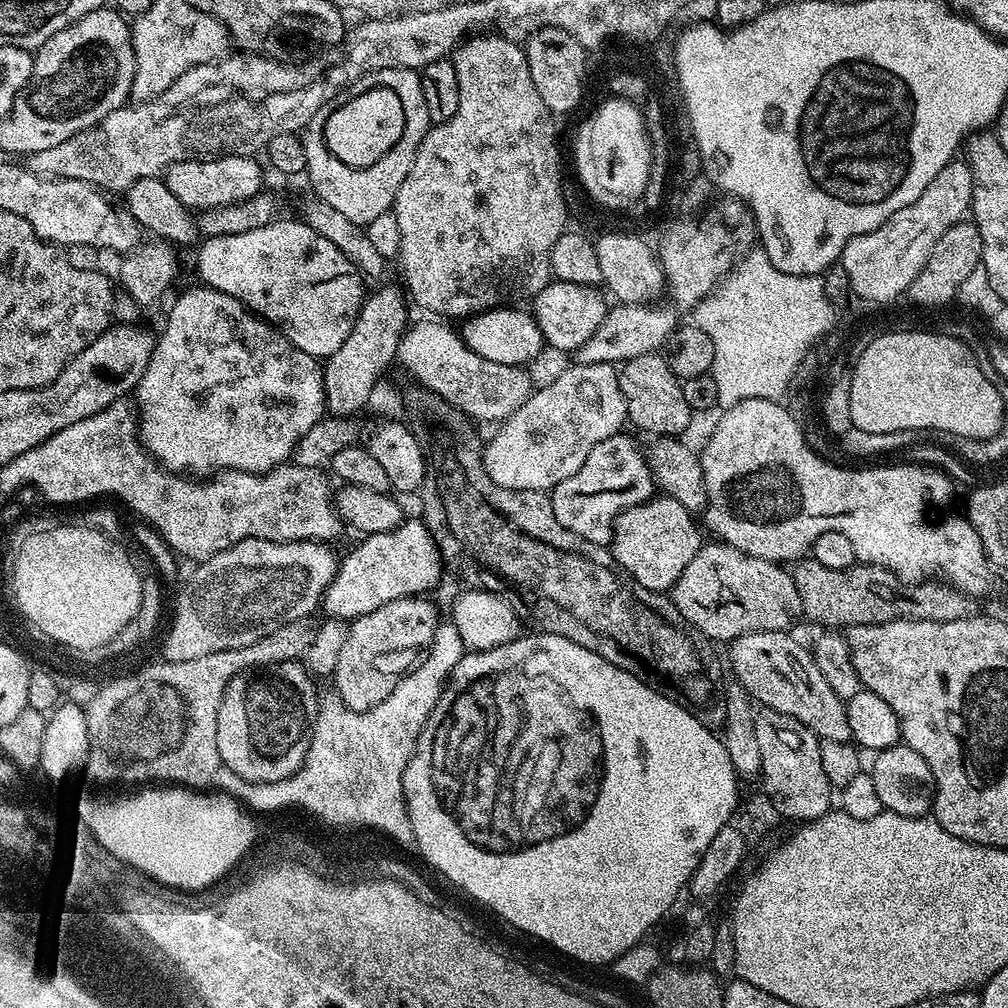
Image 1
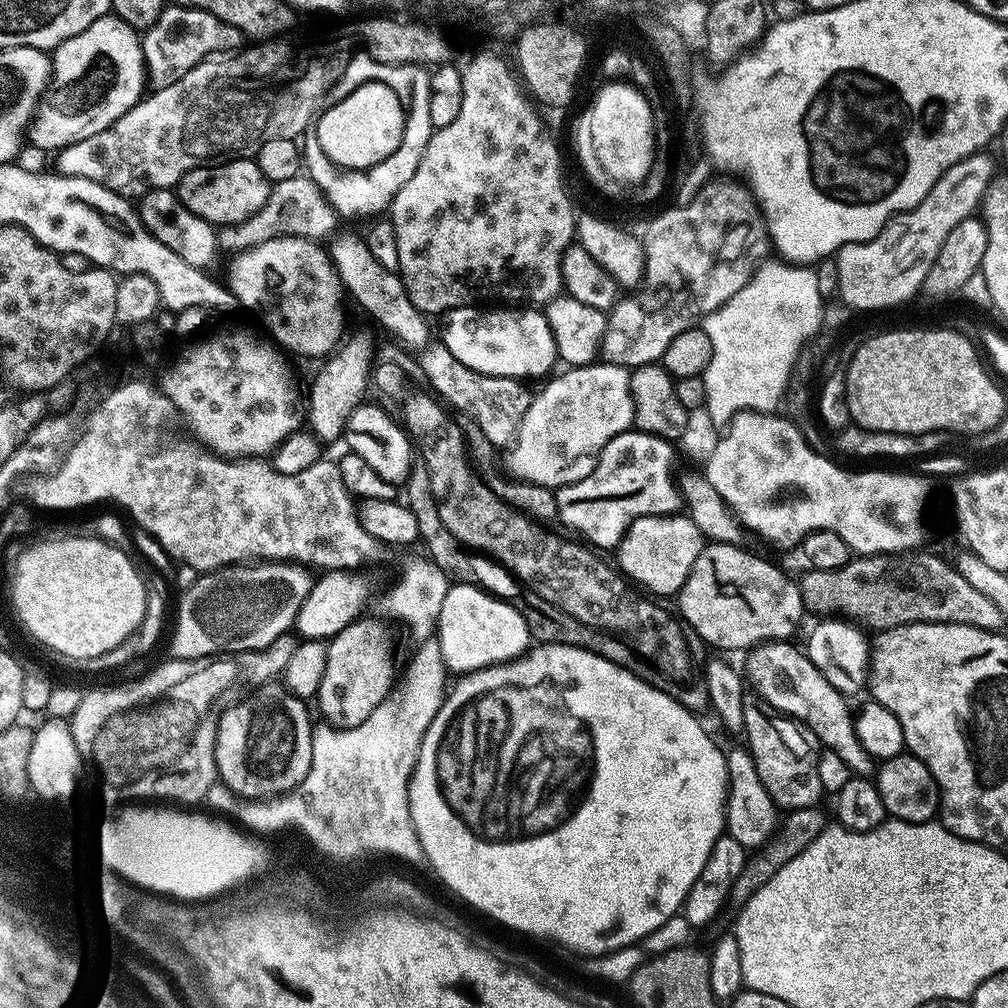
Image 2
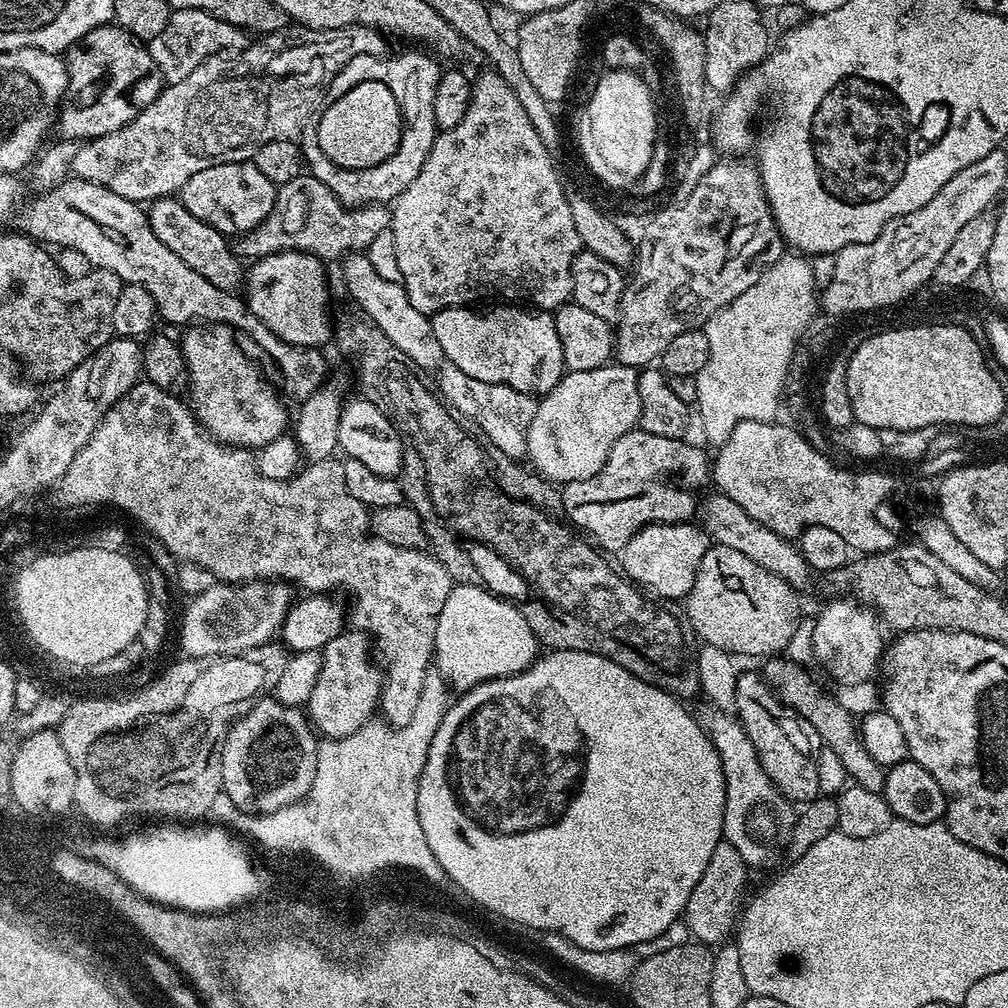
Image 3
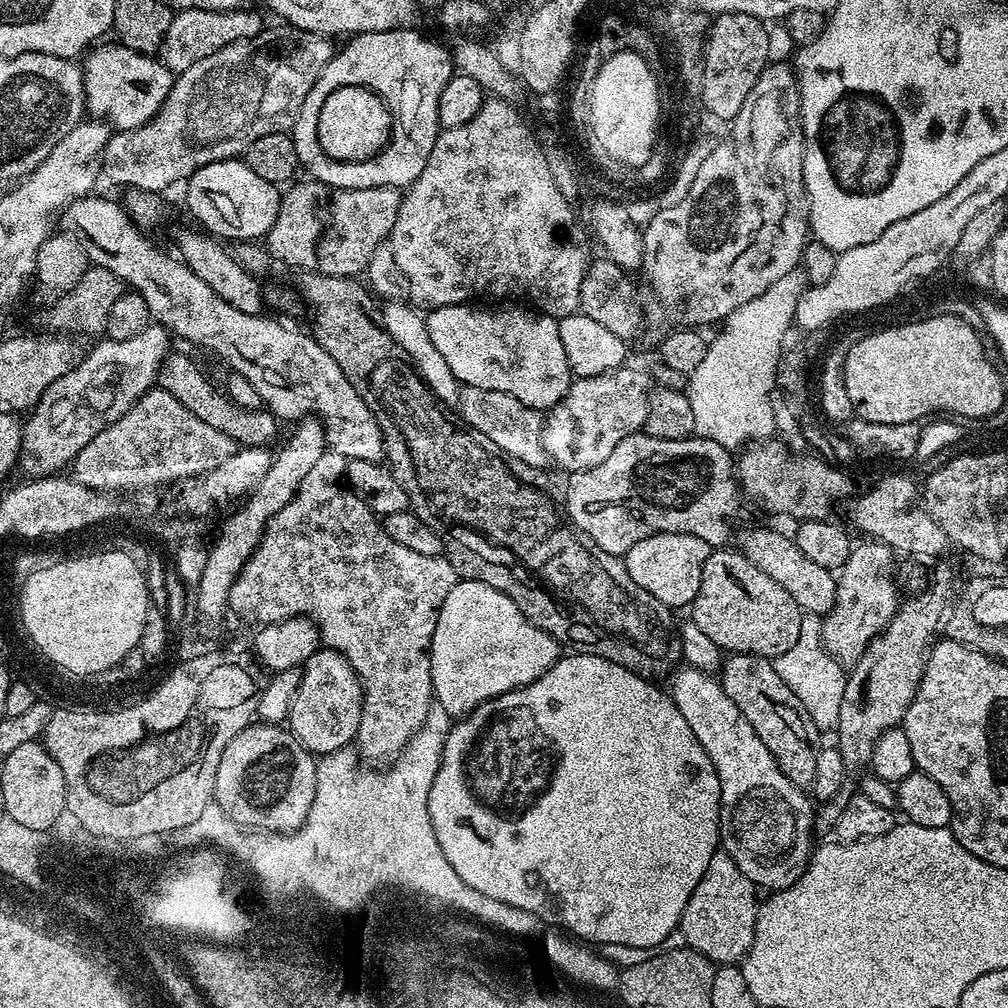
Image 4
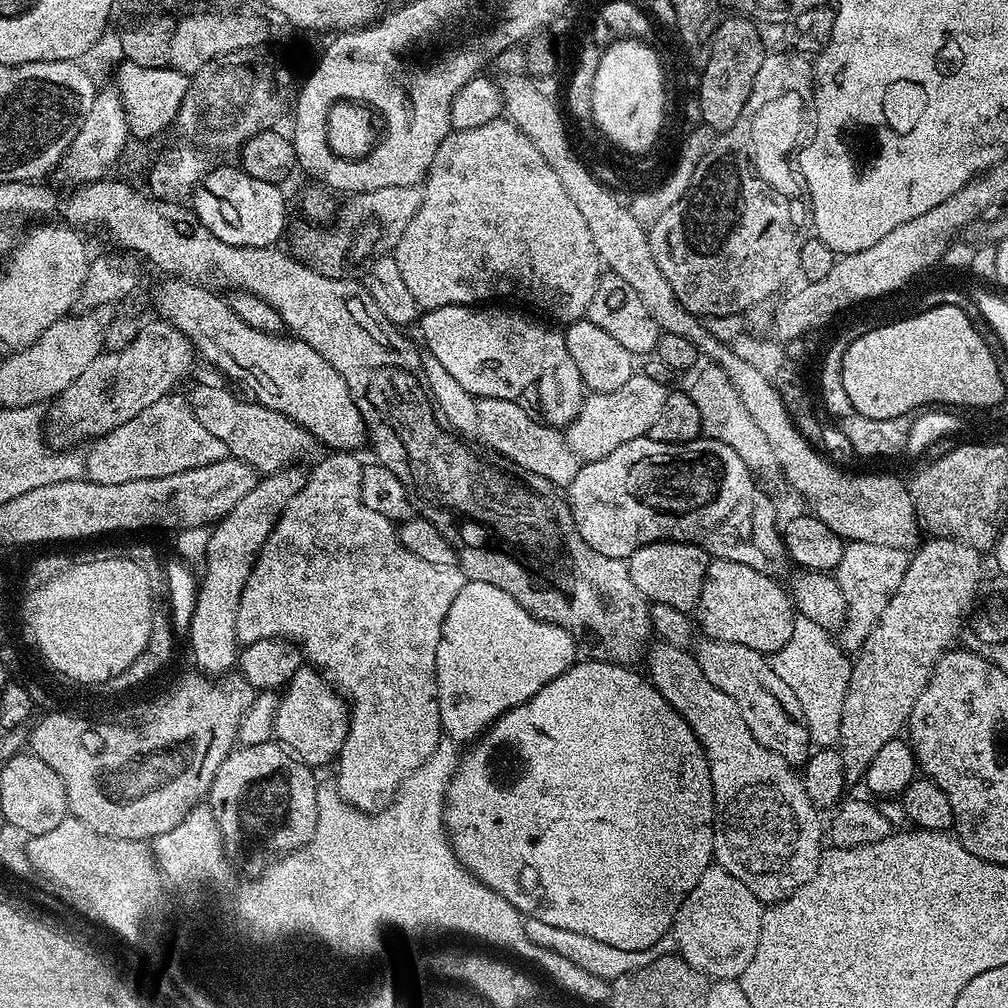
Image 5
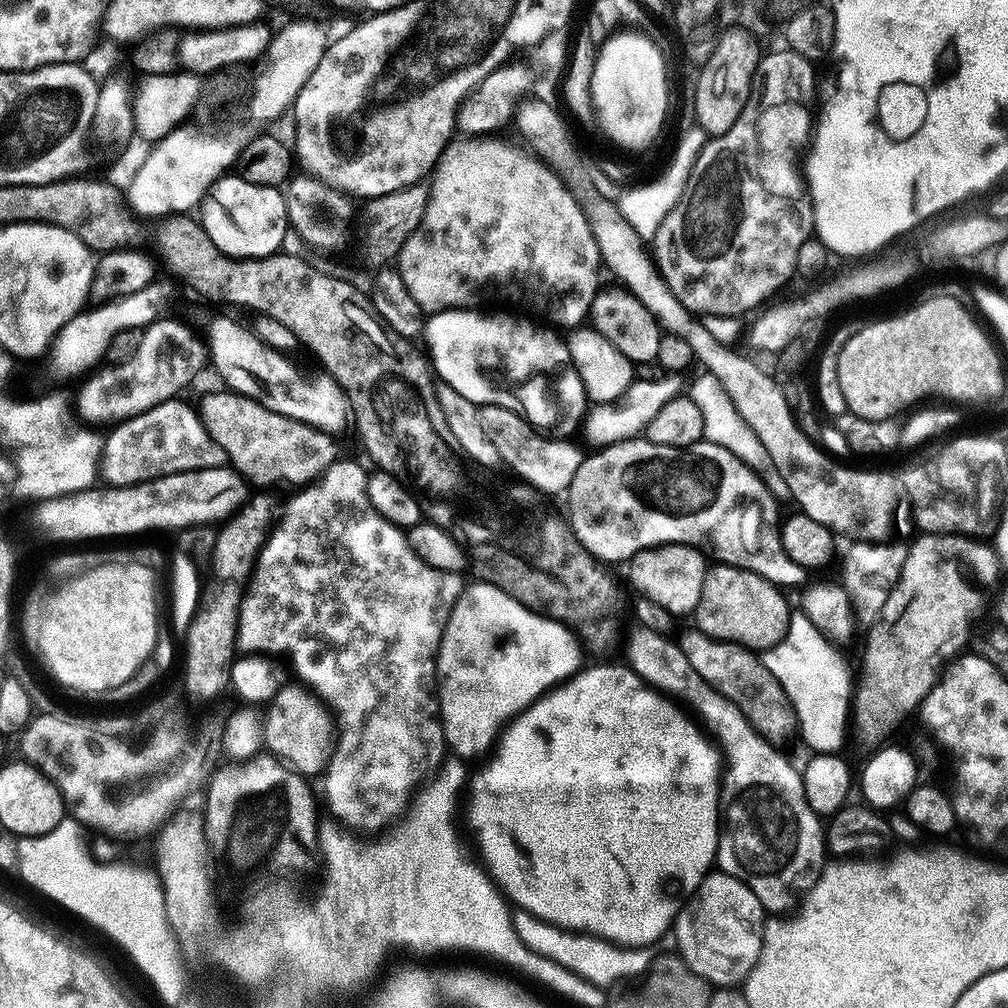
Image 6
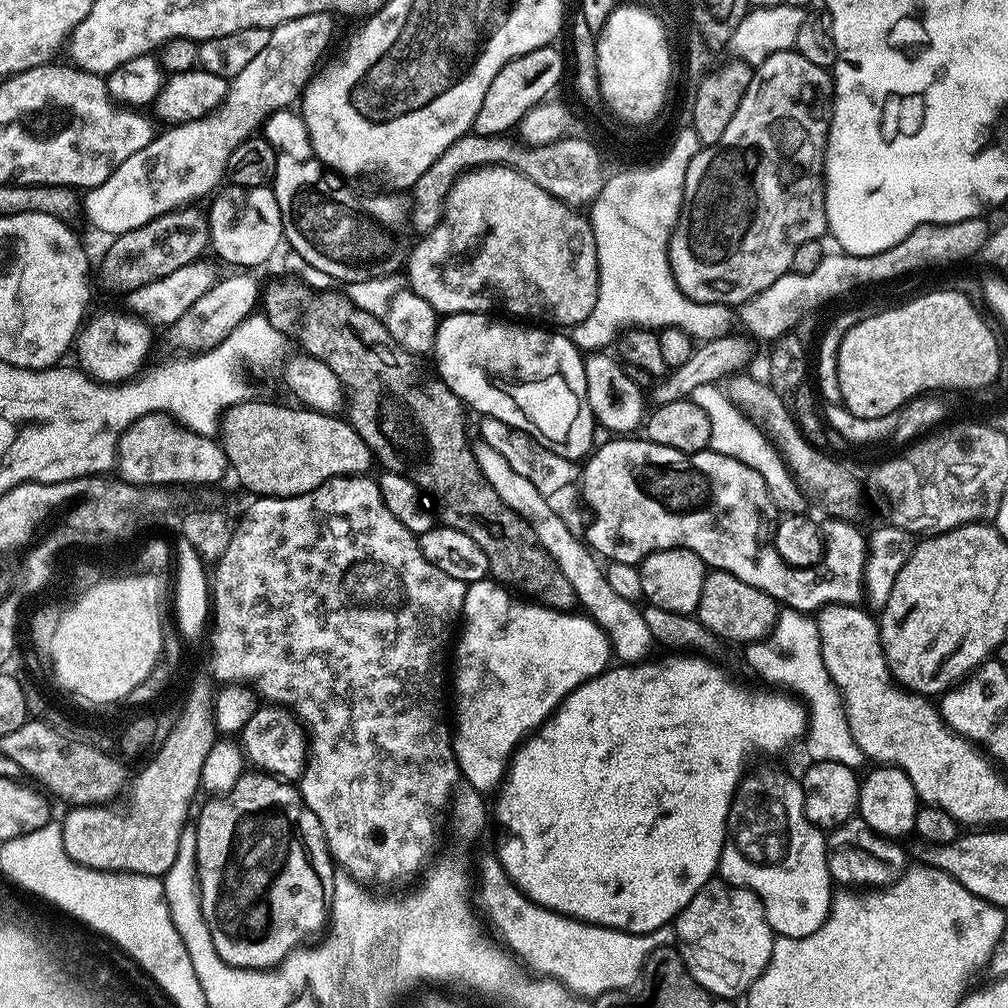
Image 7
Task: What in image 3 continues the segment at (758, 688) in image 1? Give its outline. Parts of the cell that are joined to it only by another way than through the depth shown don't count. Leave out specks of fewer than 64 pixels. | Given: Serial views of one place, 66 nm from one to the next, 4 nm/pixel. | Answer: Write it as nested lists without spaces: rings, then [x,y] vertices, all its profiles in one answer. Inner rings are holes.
[[[768,658],[763,664],[762,675],[769,688],[782,703],[793,708],[806,722],[810,722],[810,726],[814,726],[823,747],[834,750],[834,754],[842,758],[842,766],[846,766],[851,783],[866,786],[866,790],[883,793],[885,769],[874,762],[870,754],[866,754],[866,746],[858,735],[857,721],[852,721],[851,714],[838,701],[831,700],[826,693],[820,692],[819,686],[812,681],[811,674],[804,669],[807,667],[801,666],[797,661],[791,658]]]

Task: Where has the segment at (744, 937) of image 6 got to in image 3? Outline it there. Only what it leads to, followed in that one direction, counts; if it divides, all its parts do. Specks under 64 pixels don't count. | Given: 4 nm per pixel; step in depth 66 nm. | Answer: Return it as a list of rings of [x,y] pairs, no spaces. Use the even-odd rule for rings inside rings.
[[[726,842],[714,846],[714,854],[710,854],[710,862],[706,862],[706,870],[702,870],[702,878],[698,878],[698,886],[690,890],[690,898],[684,907],[682,920],[683,923],[688,923],[693,941],[709,946],[719,946],[733,935],[738,917],[742,912],[740,895],[744,892],[744,883],[747,882],[748,875],[750,875],[750,869],[744,863],[742,854],[734,850],[734,846]]]

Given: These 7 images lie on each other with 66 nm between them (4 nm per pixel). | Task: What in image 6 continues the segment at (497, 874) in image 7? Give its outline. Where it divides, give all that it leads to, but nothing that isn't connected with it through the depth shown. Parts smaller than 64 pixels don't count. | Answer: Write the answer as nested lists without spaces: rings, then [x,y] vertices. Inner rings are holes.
[[[523,910],[517,911],[513,915],[512,927],[527,948],[566,966],[566,970],[578,974],[582,979],[597,986],[607,986],[606,984],[612,983],[615,985],[617,982],[627,981],[632,967],[636,964],[637,953],[631,948],[613,944],[612,941],[602,940],[598,936],[558,928]]]

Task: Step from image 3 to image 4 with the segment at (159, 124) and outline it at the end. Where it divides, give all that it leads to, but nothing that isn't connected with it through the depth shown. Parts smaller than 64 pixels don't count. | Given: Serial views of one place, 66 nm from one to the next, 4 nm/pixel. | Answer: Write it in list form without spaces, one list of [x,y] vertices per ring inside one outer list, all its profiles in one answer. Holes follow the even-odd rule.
[[[240,43],[226,46],[202,58],[202,62],[194,62],[190,70],[179,73],[173,79],[172,89],[166,102],[158,110],[156,117],[146,122],[146,126],[129,132],[116,130],[111,133],[102,157],[103,175],[109,176],[114,183],[121,184],[121,189],[124,190],[137,188],[147,192],[163,193],[164,188],[178,183],[179,180],[180,183],[187,181],[192,173],[210,162],[243,157],[252,143],[248,141],[250,136],[246,136],[248,130],[242,130],[238,118],[238,92],[242,94],[248,90],[246,86],[248,80],[238,80],[238,78],[240,78]]]

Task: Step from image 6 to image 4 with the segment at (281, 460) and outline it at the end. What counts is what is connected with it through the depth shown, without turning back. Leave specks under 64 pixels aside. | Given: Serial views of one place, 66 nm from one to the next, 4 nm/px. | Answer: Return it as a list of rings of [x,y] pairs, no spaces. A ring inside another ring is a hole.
[[[172,350],[164,357],[164,362],[160,366],[158,384],[170,394],[174,394],[174,398],[178,398],[178,402],[182,402],[182,406],[186,406],[186,410],[190,410],[190,414],[194,414],[196,419],[214,430],[222,430],[222,434],[236,441],[237,445],[246,448],[263,448],[271,445],[271,440],[276,436],[277,417],[267,410],[251,412],[248,408],[239,408],[204,377],[203,370],[184,352]]]

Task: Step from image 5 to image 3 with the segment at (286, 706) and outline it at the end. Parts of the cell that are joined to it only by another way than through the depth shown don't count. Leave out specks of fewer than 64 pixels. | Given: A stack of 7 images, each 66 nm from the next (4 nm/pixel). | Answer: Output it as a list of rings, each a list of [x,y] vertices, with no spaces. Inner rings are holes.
[[[344,630],[322,649],[321,672],[318,674],[313,692],[309,694],[306,715],[312,728],[321,737],[329,740],[341,740],[354,735],[373,719],[372,711],[374,713],[377,711],[381,691],[382,672],[370,655],[369,637],[359,630]]]

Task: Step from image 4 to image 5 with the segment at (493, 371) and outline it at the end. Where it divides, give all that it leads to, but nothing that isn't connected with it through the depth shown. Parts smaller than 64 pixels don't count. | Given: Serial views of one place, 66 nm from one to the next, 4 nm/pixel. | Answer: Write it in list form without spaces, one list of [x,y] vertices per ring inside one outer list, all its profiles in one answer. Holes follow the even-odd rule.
[[[451,304],[445,308],[433,308],[425,311],[419,317],[418,328],[424,331],[424,340],[428,343],[427,351],[434,357],[438,358],[438,362],[442,362],[442,366],[454,376],[471,396],[477,398],[498,398],[506,402],[512,402],[518,406],[522,406],[527,412],[539,418],[543,423],[549,426],[564,426],[568,421],[575,420],[578,410],[582,403],[582,381],[578,374],[578,366],[574,366],[574,358],[570,358],[570,354],[566,350],[566,342],[564,341],[563,331],[555,332],[547,323],[535,324],[532,320],[527,320],[524,316],[519,316],[516,312],[503,312],[500,306],[465,306],[462,304]]]

